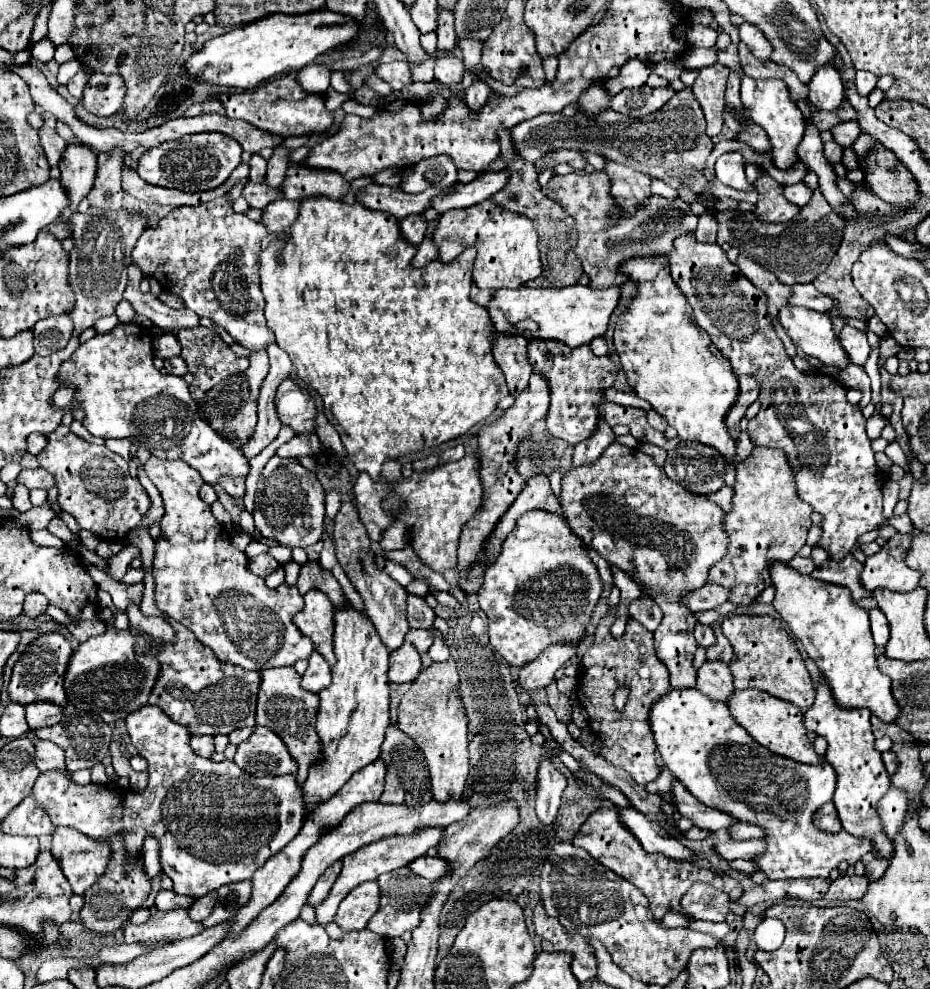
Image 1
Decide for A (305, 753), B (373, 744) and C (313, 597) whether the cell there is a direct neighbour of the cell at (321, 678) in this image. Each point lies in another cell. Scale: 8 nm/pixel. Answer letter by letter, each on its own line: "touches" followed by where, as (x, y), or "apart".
A: touches (304, 688)
B: touches (330, 682)
C: touches (323, 657)

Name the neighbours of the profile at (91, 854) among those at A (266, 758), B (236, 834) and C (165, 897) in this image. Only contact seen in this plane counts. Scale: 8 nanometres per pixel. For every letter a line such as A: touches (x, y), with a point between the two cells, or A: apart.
A: apart
B: touches (84, 834)
C: apart

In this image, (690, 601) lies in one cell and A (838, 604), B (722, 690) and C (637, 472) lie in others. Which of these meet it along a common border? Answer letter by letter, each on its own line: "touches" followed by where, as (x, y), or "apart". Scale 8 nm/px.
A: apart
B: apart
C: touches (686, 594)

